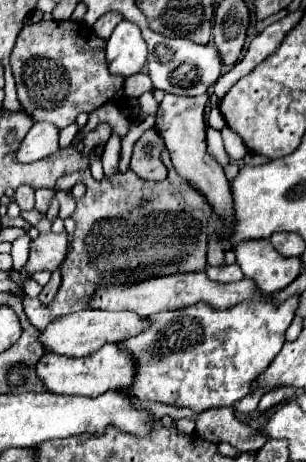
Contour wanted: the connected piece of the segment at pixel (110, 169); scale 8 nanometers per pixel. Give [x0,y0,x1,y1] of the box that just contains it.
[102,135,120,177]

